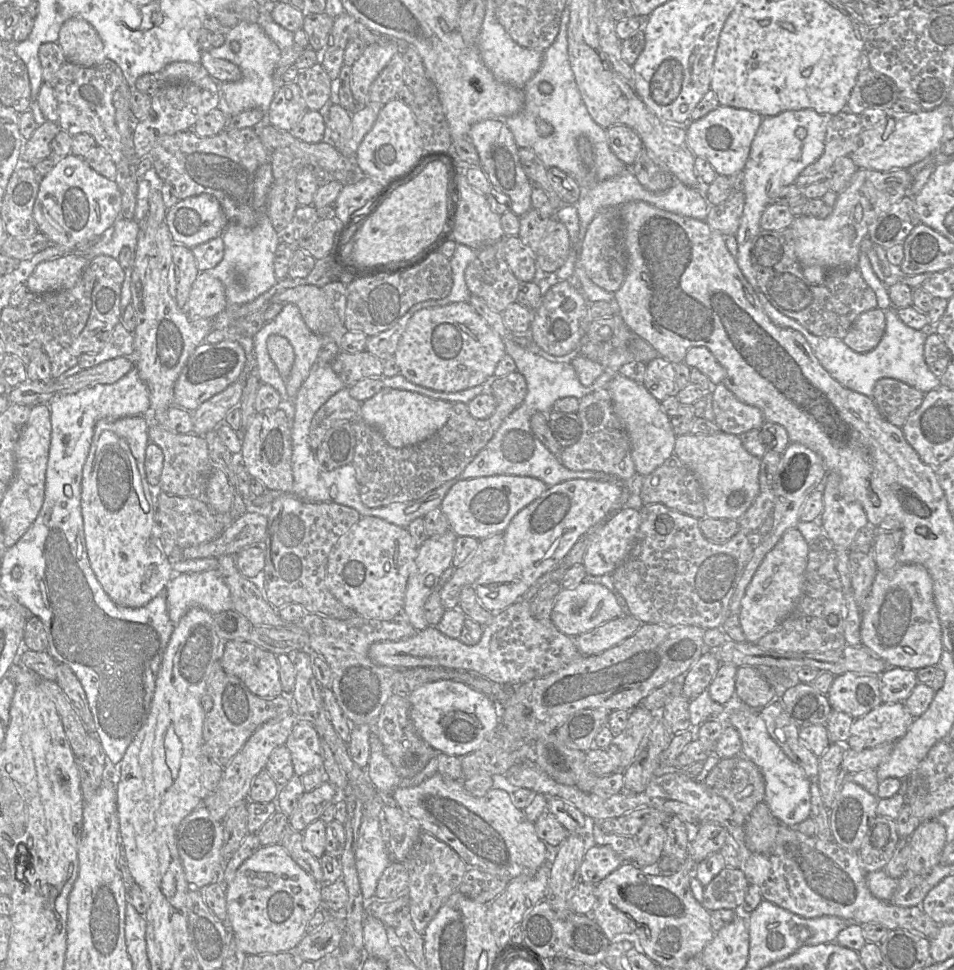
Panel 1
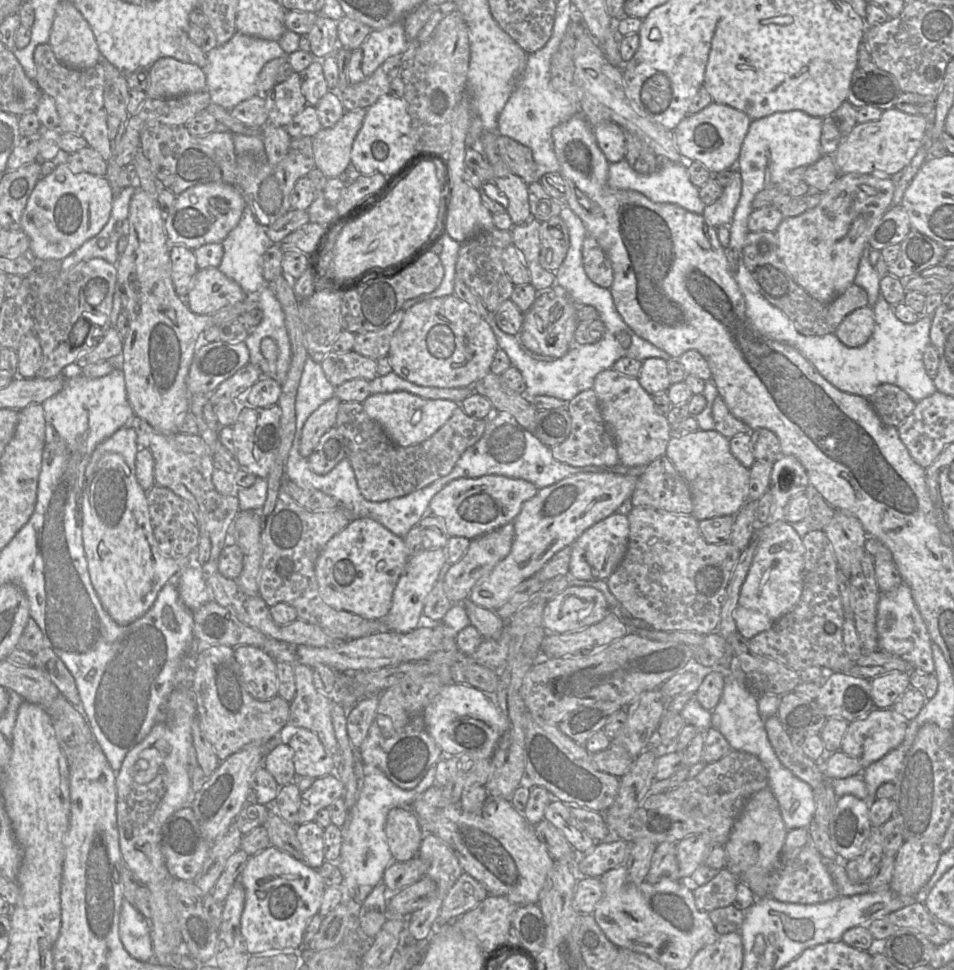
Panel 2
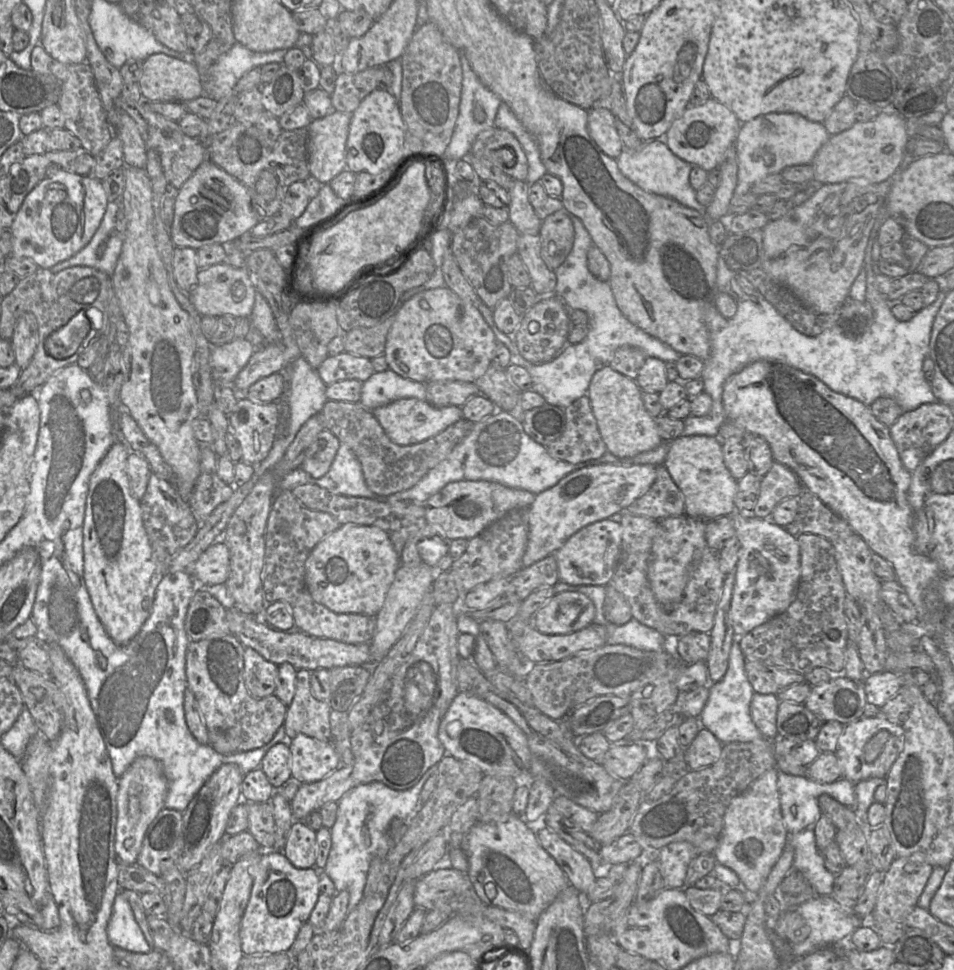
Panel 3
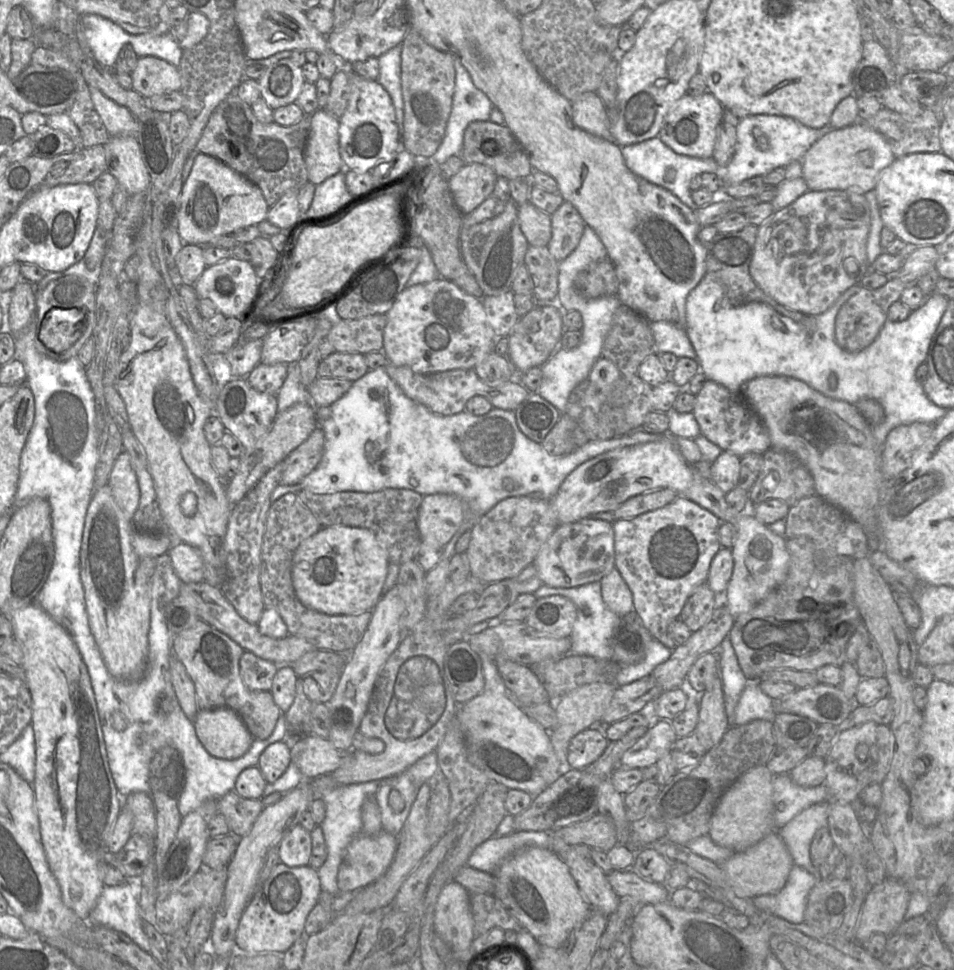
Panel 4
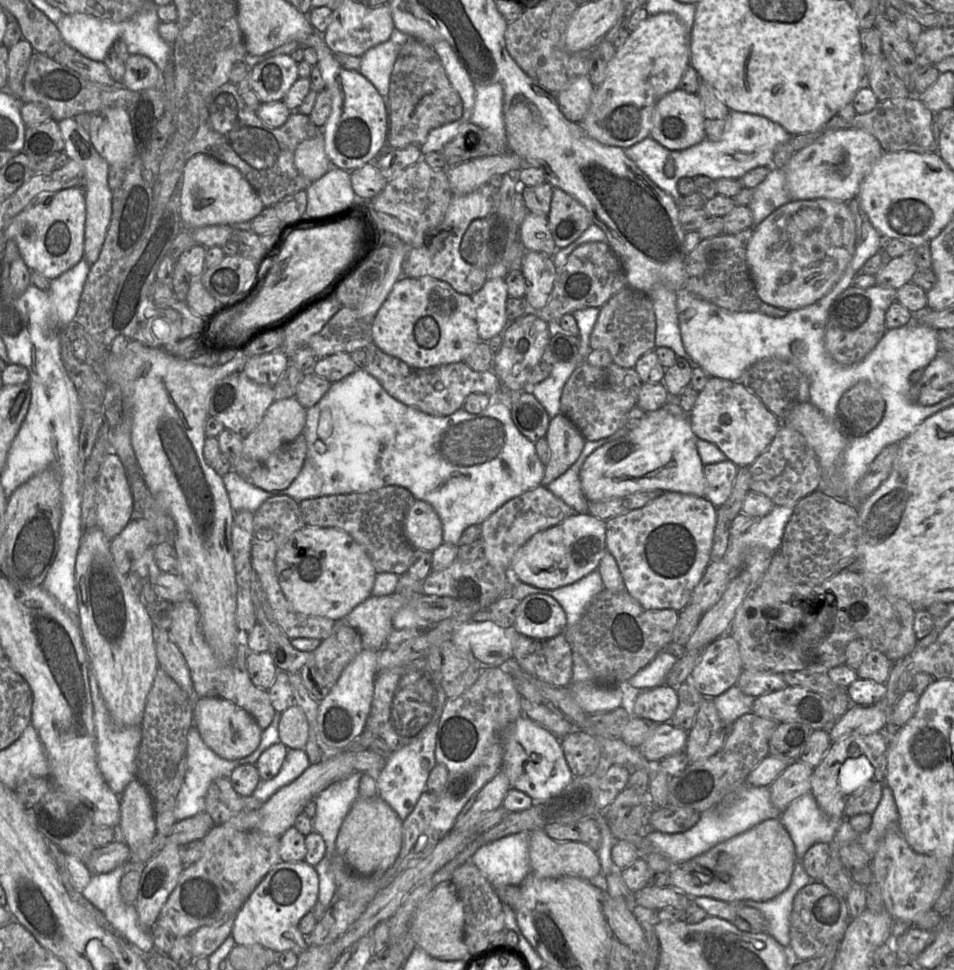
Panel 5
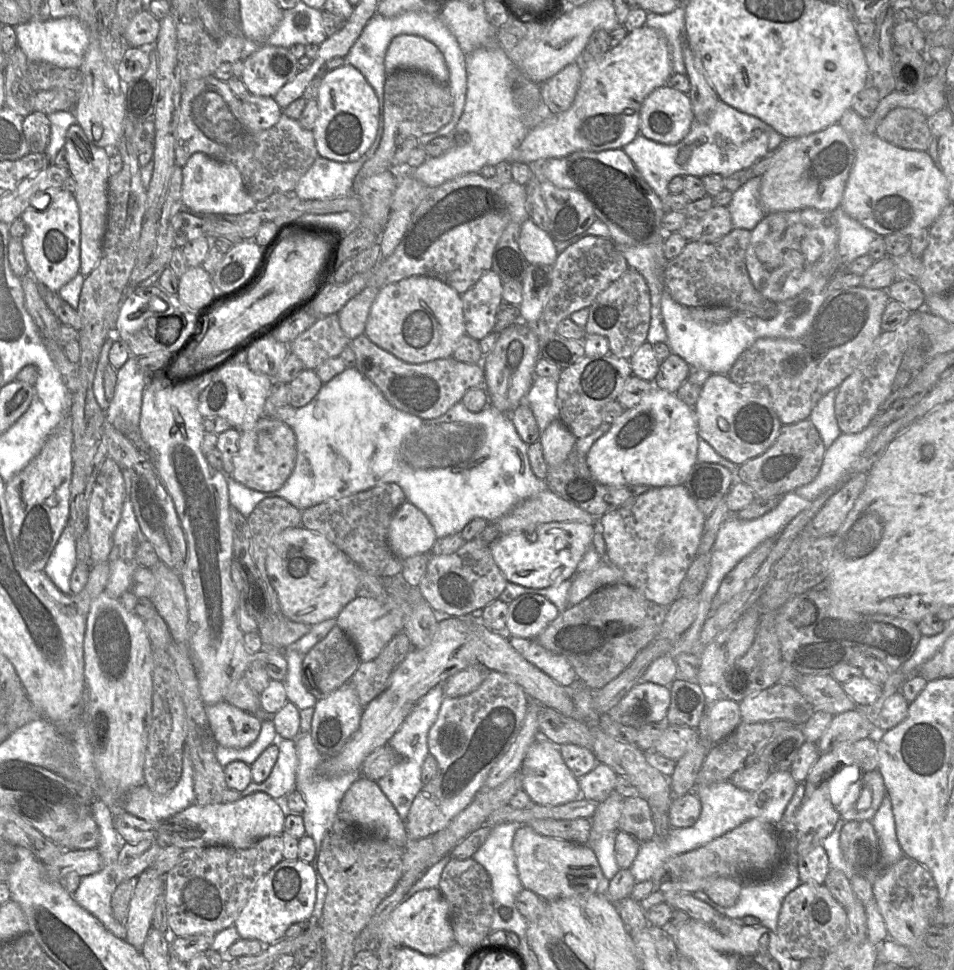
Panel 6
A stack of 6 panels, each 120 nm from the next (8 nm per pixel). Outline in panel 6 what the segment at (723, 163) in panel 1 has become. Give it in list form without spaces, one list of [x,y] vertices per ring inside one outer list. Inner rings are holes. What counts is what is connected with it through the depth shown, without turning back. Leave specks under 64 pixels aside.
[[[668,85],[653,90],[640,108],[640,134],[663,144],[680,142],[693,121],[688,94]]]

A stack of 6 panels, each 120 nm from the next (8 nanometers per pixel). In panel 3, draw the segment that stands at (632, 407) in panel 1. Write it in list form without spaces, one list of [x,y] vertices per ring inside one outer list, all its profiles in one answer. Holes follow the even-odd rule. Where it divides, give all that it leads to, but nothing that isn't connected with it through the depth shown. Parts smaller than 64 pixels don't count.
[[[607,365],[594,373],[587,395],[607,451],[616,457],[632,458],[663,443],[655,418],[645,409],[642,389],[635,380]]]

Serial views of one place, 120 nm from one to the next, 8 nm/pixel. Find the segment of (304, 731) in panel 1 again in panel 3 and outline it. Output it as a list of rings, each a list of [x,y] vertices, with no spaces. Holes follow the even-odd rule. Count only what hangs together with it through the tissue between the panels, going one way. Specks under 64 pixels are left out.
[[[299,733],[288,746],[292,777],[301,784],[322,780],[341,765],[341,757],[330,741]]]

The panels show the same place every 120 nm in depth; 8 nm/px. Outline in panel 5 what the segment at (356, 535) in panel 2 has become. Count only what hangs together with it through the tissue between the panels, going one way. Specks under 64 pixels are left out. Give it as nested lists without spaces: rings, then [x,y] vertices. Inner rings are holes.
[[[306,525],[297,530],[278,550],[275,565],[281,589],[296,611],[335,621],[372,595],[377,576],[365,549],[339,528]]]

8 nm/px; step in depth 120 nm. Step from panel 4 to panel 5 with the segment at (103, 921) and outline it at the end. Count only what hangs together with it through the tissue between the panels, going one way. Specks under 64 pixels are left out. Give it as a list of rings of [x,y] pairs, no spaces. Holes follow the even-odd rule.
[[[125,863],[116,867],[111,872],[93,874],[89,884],[81,894],[105,916],[116,933],[121,935],[131,946],[136,946],[142,953],[149,954],[154,948],[151,930],[145,929],[140,924],[135,906],[126,904],[119,890],[121,879],[129,869],[133,869],[133,866],[128,866]]]

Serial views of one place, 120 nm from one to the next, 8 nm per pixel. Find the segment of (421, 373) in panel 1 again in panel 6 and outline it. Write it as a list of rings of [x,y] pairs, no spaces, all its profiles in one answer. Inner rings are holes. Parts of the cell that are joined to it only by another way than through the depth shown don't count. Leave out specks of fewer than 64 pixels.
[[[410,276],[381,287],[370,307],[364,331],[375,345],[410,364],[452,357],[465,333],[460,295],[428,276]]]

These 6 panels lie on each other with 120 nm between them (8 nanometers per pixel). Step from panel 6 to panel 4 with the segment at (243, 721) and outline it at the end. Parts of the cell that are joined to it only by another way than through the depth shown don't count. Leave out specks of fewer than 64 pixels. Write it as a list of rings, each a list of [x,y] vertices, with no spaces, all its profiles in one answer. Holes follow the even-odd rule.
[[[226,707],[199,710],[193,724],[204,748],[216,758],[240,758],[254,740],[240,716]]]

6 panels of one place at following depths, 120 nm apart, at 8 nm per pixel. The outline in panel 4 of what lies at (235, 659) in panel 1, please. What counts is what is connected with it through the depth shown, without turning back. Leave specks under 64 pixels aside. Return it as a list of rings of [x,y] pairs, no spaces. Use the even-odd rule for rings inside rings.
[[[244,651],[239,665],[241,678],[248,689],[253,691],[271,690],[278,665],[249,651]]]

